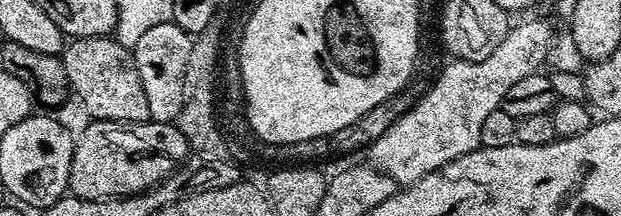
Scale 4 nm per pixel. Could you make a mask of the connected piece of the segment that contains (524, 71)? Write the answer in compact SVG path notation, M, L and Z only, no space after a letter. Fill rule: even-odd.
M526 20L523 24L515 23L510 29L510 33L488 54L488 58L483 60L455 60L449 61L450 65L443 70L439 76L433 77L429 90L404 114L404 118L396 118L376 142L372 142L368 149L369 163L383 172L388 178L392 178L399 186L415 184L420 178L432 174L432 170L443 168L448 162L468 154L472 150L480 147L480 129L484 126L488 114L492 110L501 108L502 100L520 82L520 78L528 78L539 71L547 63L547 56L552 49L552 41L556 32L550 29L550 24L546 20Z

